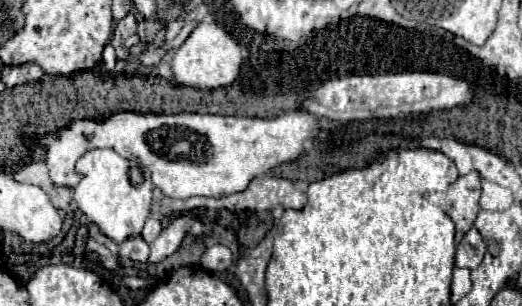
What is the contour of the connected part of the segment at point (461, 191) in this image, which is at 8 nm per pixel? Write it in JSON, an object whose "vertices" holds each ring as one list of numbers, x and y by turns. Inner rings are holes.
{"vertices":[[478,172,460,176,456,180,456,184,452,184,452,188,448,188,448,192,446,192,446,204,448,204,446,212,456,226,456,244,474,226,474,220,480,212,478,198,480,198]]}

